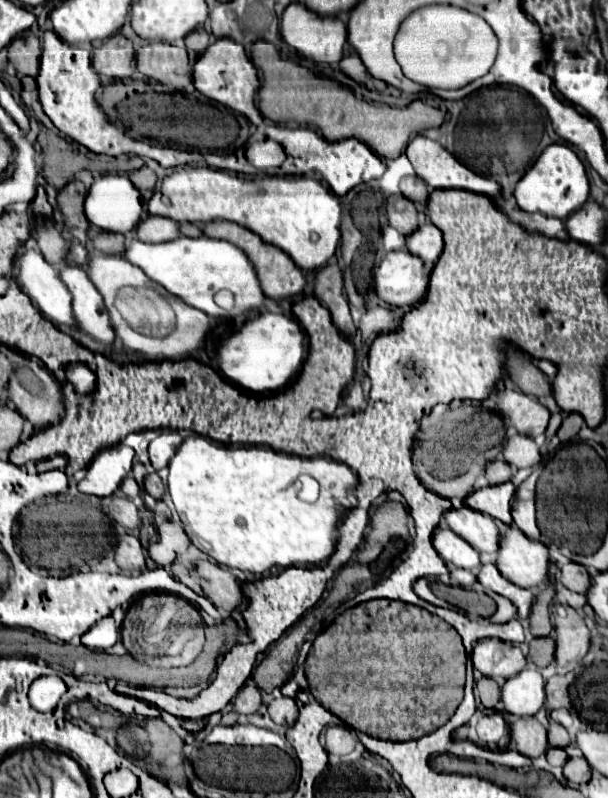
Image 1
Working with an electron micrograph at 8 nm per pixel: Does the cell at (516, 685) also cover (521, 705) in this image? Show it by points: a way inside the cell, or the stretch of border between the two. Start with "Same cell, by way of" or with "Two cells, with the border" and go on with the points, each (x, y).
Same cell, by way of (518, 695)

